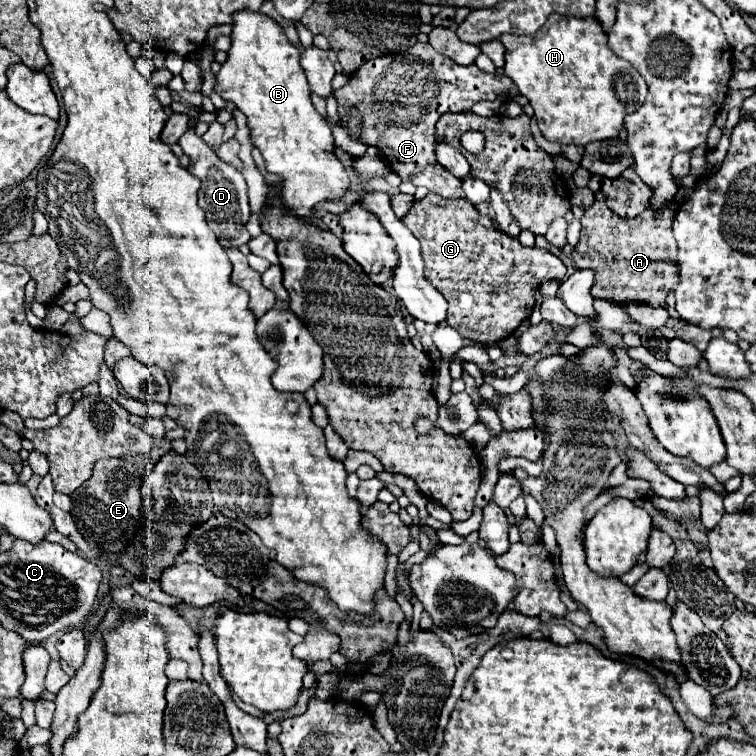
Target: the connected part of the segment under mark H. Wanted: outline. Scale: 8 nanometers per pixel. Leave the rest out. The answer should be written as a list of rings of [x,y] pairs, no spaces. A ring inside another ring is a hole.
[[[552,14],[546,24],[532,36],[502,34],[500,42],[506,48],[504,74],[514,80],[520,94],[526,96],[536,110],[538,128],[546,140],[560,144],[586,146],[596,140],[610,140],[624,130],[624,116],[638,110],[648,94],[648,86],[638,70],[626,60],[614,56],[608,48],[608,36],[596,18],[574,18]]]

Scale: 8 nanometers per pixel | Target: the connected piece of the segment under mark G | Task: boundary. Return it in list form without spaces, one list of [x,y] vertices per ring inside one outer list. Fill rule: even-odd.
[[[430,192],[426,198],[414,202],[402,222],[422,244],[422,258],[428,268],[428,280],[448,300],[448,326],[452,326],[462,338],[468,338],[484,348],[506,340],[520,326],[520,322],[532,314],[536,304],[534,288],[538,284],[550,278],[566,278],[566,266],[558,256],[544,248],[522,246],[518,238],[506,236],[506,232],[498,230],[490,216],[480,216],[478,210],[464,198],[446,200]]]

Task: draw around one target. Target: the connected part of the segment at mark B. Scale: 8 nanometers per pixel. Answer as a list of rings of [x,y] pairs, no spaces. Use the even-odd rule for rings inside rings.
[[[234,12],[232,46],[228,58],[216,74],[216,92],[238,106],[246,116],[250,138],[260,148],[266,170],[282,176],[284,210],[296,216],[310,216],[322,200],[342,196],[350,180],[334,156],[332,130],[310,100],[310,88],[300,66],[300,50],[290,44],[284,28],[270,16],[260,12]]]

